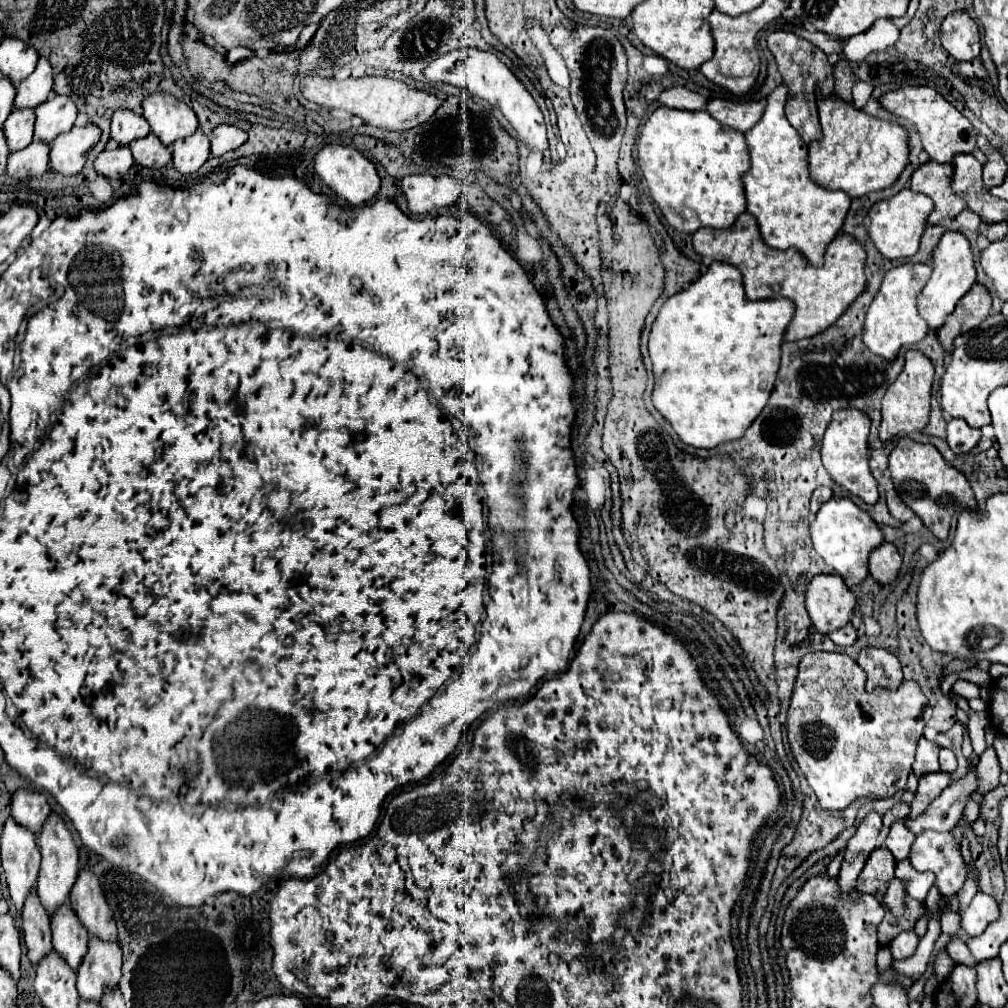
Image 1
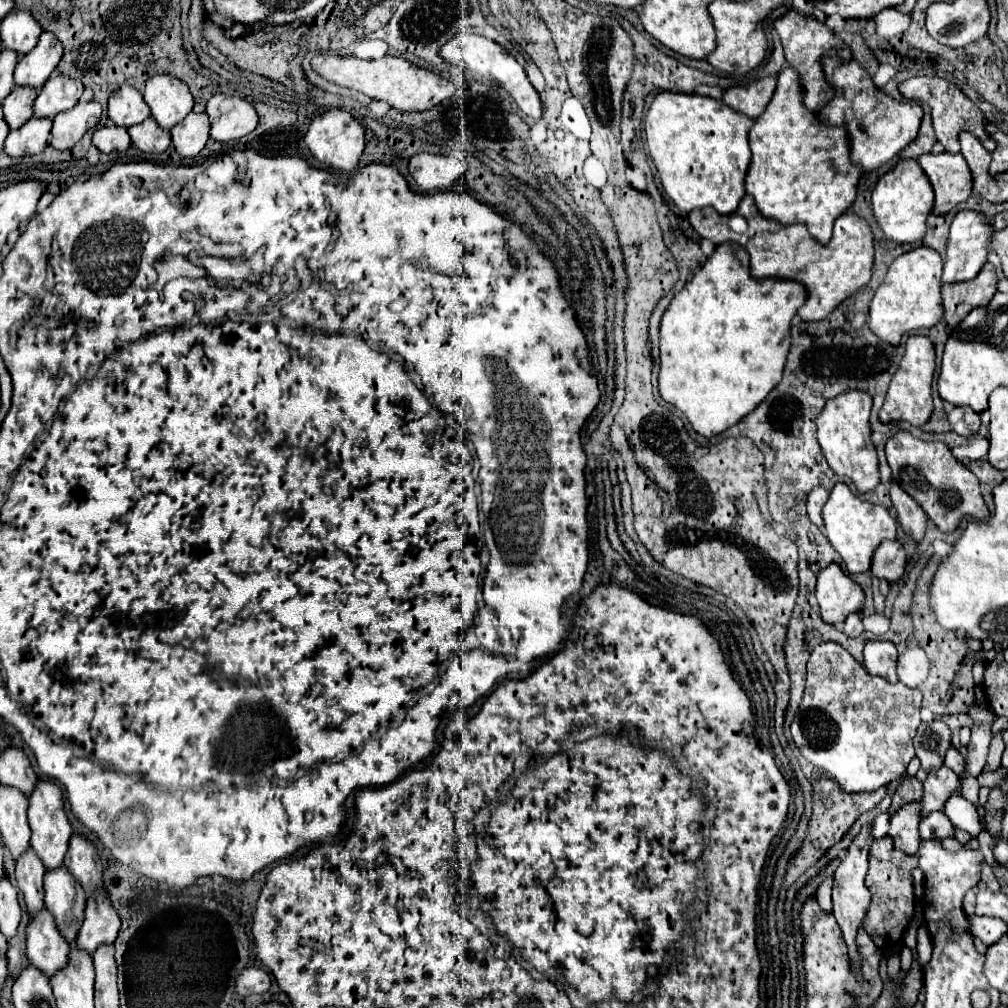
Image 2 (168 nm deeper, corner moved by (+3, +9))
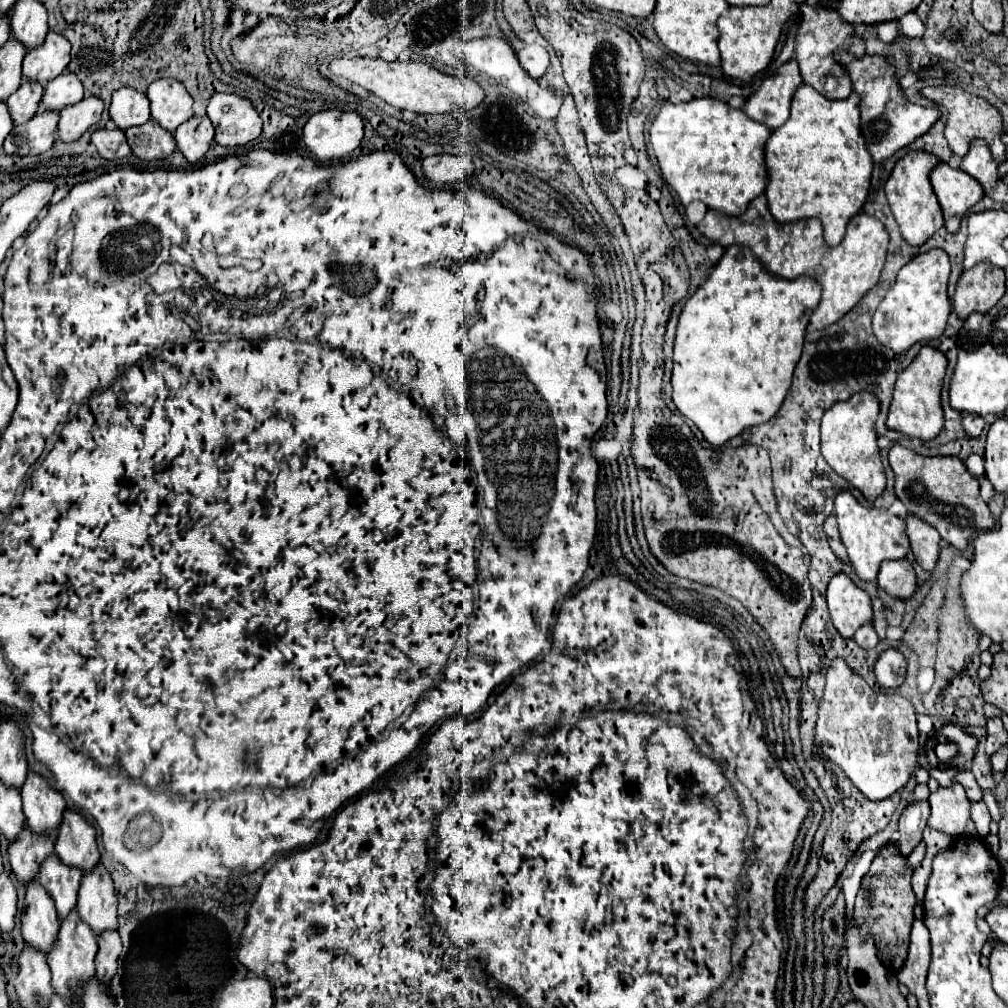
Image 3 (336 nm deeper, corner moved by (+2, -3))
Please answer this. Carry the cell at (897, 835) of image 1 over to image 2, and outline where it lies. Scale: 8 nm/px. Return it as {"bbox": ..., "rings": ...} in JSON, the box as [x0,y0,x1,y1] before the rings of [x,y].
{"bbox":[888,803,920,855],"rings":[[[920,803],[902,805],[890,817],[888,835],[894,839],[894,847],[898,851],[902,851],[906,855],[914,855],[916,853],[916,845],[920,843],[918,823],[920,823]]]}

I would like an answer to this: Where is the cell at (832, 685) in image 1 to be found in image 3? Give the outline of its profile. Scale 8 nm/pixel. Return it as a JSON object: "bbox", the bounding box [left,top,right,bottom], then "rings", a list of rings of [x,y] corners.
{"bbox":[815,659,919,801],"rings":[[[833,659],[825,695],[819,705],[815,743],[873,801],[891,797],[905,787],[917,765],[919,733],[913,705],[897,693],[877,693],[843,659]]]}

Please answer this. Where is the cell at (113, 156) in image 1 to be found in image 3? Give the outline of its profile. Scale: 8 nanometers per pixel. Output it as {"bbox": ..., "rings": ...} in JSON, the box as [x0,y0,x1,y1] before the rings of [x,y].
{"bbox":[91,127,131,159],"rings":[[[105,127],[95,129],[91,133],[91,143],[95,143],[99,155],[105,159],[121,159],[131,153],[125,133],[117,127],[115,129],[105,129]]]}

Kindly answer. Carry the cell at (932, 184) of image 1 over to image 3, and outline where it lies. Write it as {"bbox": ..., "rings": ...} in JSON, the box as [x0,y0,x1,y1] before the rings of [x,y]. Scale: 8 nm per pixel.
{"bbox":[931,163,985,233],"rings":[[[947,163],[933,169],[931,183],[943,209],[947,231],[957,233],[963,215],[985,195],[981,183],[965,171],[949,167]]]}

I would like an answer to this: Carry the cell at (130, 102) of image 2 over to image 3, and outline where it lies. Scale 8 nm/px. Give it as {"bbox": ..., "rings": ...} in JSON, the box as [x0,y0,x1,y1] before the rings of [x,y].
{"bbox":[109,87,151,131],"rings":[[[121,87],[113,93],[109,115],[111,115],[111,121],[123,131],[129,127],[147,123],[151,119],[149,99],[131,87]]]}

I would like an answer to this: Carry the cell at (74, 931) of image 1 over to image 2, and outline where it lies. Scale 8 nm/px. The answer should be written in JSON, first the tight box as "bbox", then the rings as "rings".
{"bbox":[44,869,86,941],"rings":[[[66,869],[44,875],[44,903],[52,913],[58,931],[66,941],[76,939],[86,909],[86,893],[72,881],[72,875]]]}

